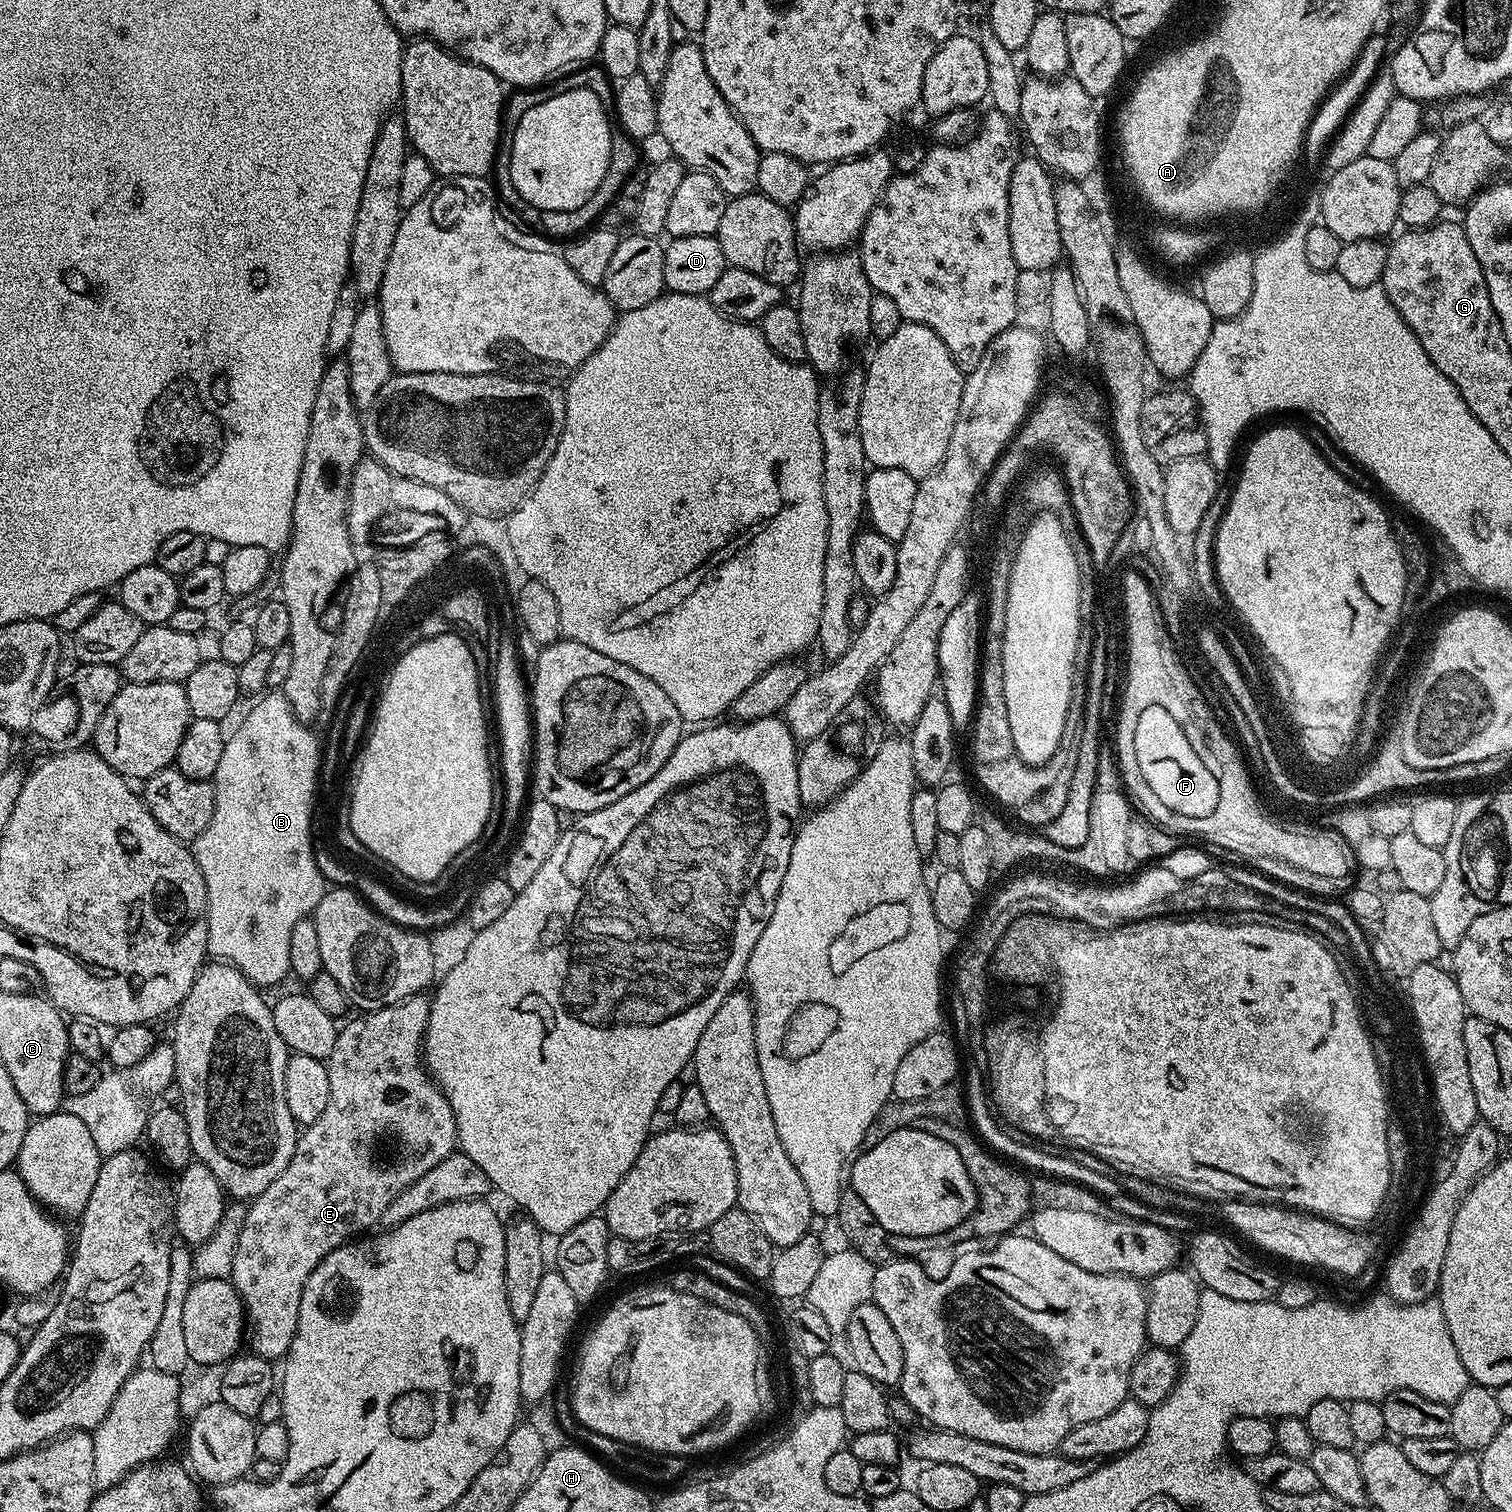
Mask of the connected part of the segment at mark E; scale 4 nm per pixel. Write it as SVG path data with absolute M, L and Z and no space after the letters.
M427 995L411 996L397 1004L391 1004L385 1008L379 1008L373 1012L356 1014L348 1025L341 1027L336 1034L334 1050L330 1050L328 1059L328 1077L330 1078L330 1099L326 1102L326 1110L322 1110L322 1115L314 1123L307 1125L297 1135L296 1149L282 1174L262 1190L262 1194L247 1205L244 1221L238 1234L238 1242L234 1250L232 1259L232 1275L230 1277L232 1285L238 1290L238 1294L244 1303L247 1323L250 1325L251 1351L257 1356L264 1357L269 1362L279 1361L290 1350L290 1342L294 1342L294 1334L298 1330L298 1306L302 1306L302 1290L306 1278L310 1278L312 1271L338 1246L349 1243L353 1238L359 1237L368 1227L379 1225L382 1210L410 1186L410 1182L418 1182L426 1170L431 1170L433 1166L438 1166L442 1158L446 1158L451 1152L457 1151L458 1141L456 1138L456 1123L452 1107L444 1096L444 1092L436 1085L436 1081L426 1071L426 1065L422 1059L422 1049L424 1046L424 1035L428 1029L428 1019L432 1001Z

